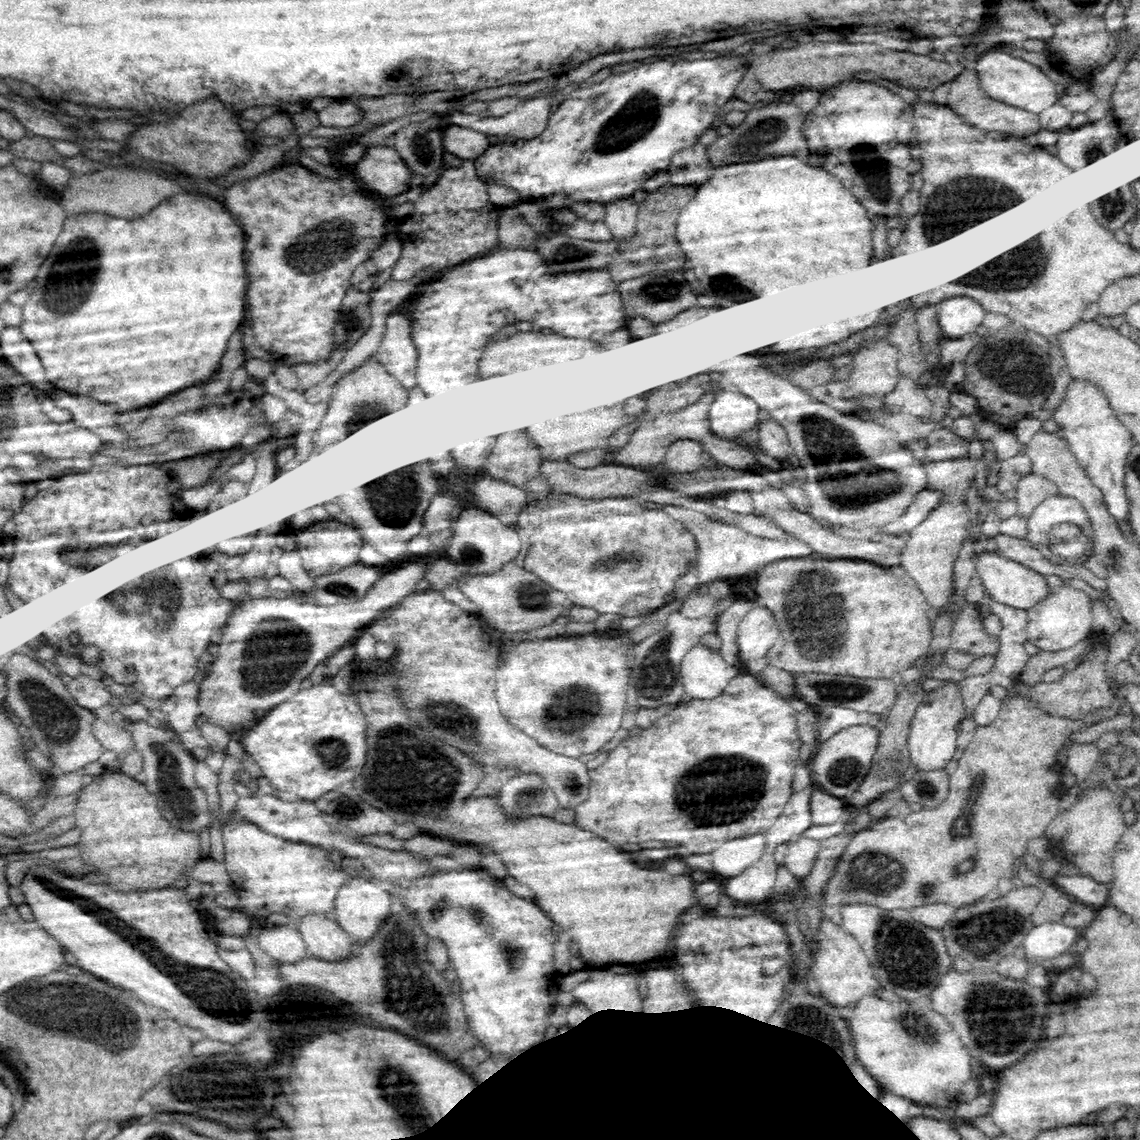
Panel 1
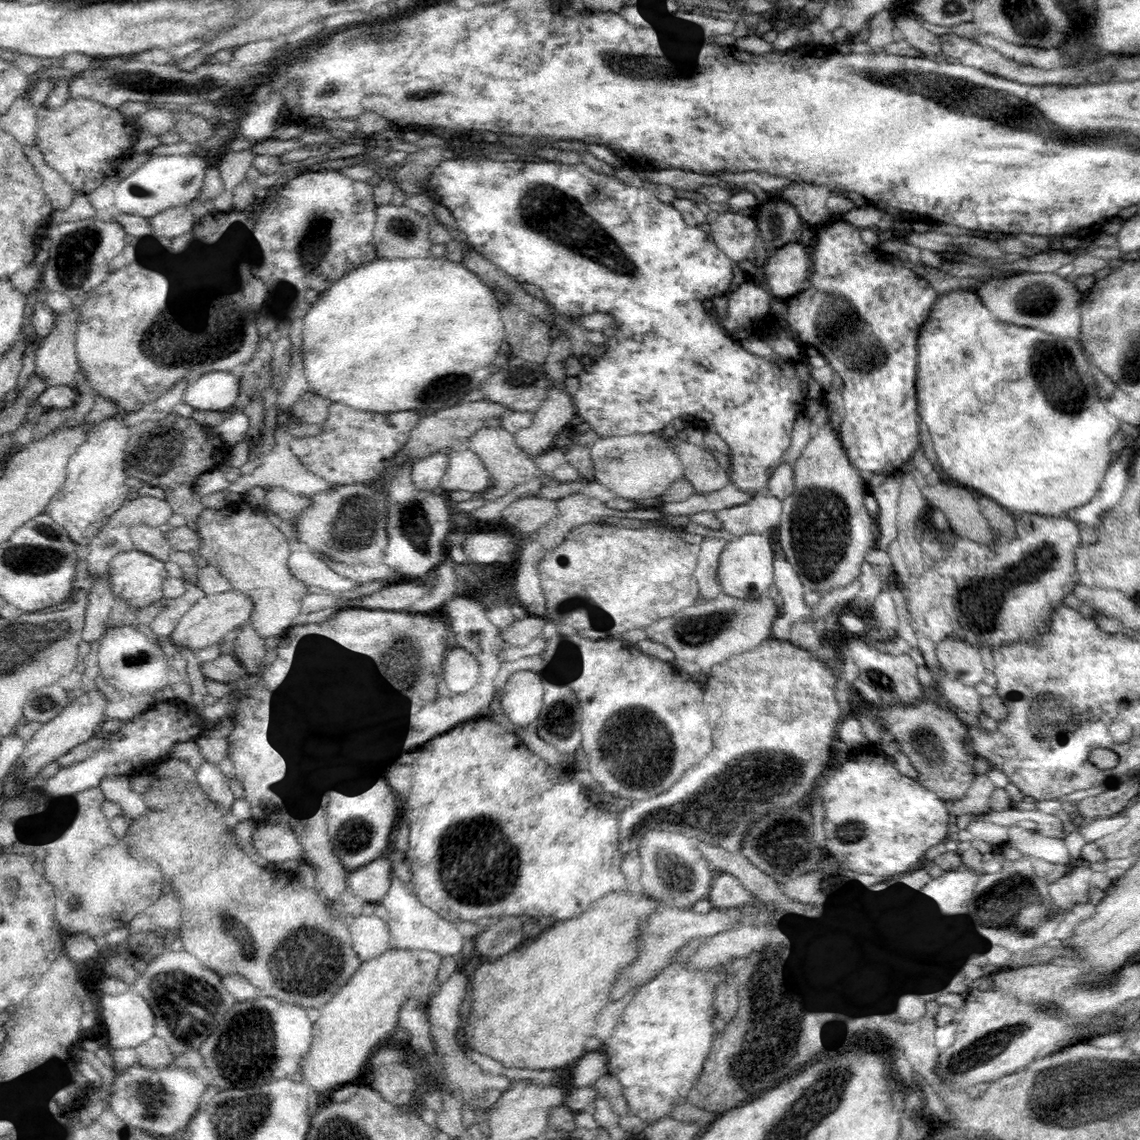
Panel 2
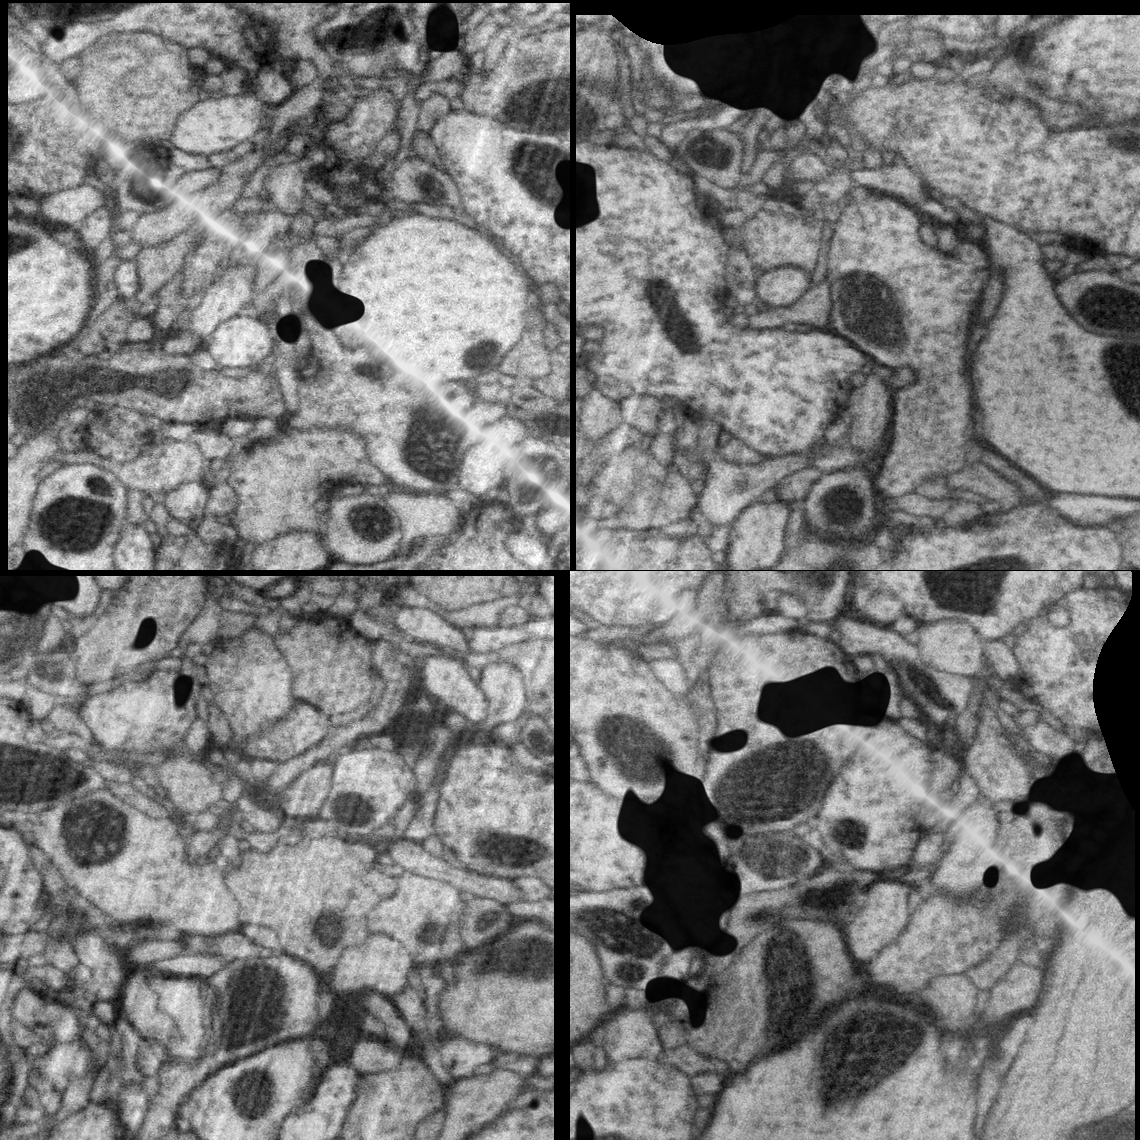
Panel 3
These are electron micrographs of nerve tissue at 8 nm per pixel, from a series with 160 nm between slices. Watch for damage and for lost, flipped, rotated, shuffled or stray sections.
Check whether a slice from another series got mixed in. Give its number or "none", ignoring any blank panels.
none

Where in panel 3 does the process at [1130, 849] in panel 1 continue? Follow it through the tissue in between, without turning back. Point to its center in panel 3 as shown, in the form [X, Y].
[0, 889]

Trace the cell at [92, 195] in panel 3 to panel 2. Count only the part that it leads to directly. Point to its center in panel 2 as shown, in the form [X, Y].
[0, 309]

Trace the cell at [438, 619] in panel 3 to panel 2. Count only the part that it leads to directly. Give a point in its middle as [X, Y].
[307, 566]

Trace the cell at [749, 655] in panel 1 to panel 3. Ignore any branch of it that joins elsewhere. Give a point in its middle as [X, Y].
[443, 678]

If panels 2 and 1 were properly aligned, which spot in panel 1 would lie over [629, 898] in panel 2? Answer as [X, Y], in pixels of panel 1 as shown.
[551, 825]

